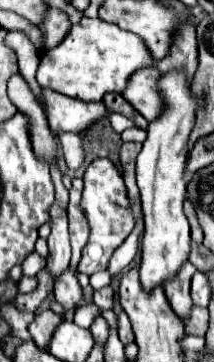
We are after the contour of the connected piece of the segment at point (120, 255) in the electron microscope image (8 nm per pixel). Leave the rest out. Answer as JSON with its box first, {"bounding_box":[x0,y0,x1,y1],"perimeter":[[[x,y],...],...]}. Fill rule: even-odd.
{"bounding_box":[109,234,139,276],"perimeter":[[[129,234],[127,236],[127,240],[115,250],[115,254],[111,256],[111,262],[109,262],[109,272],[111,272],[111,276],[115,276],[115,274],[119,274],[123,268],[127,268],[129,266],[129,262],[135,258],[135,254],[137,254],[137,248],[139,248],[139,242],[137,242],[137,234]]]}

